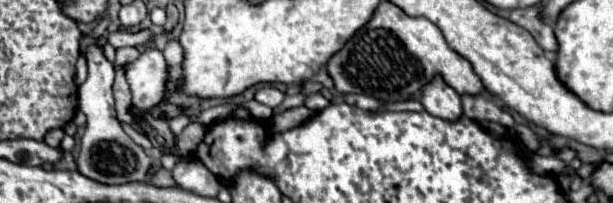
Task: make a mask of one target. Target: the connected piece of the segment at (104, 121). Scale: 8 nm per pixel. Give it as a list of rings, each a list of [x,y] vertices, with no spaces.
[[[93,36],[81,38],[81,52],[87,54],[89,76],[83,86],[79,86],[79,110],[87,116],[87,128],[81,138],[81,150],[77,156],[77,170],[101,184],[127,184],[127,182],[145,182],[147,172],[151,168],[151,158],[143,152],[139,144],[135,144],[123,130],[121,122],[115,114],[113,102],[113,78],[115,70],[113,64],[107,62],[103,50],[95,44]]]

